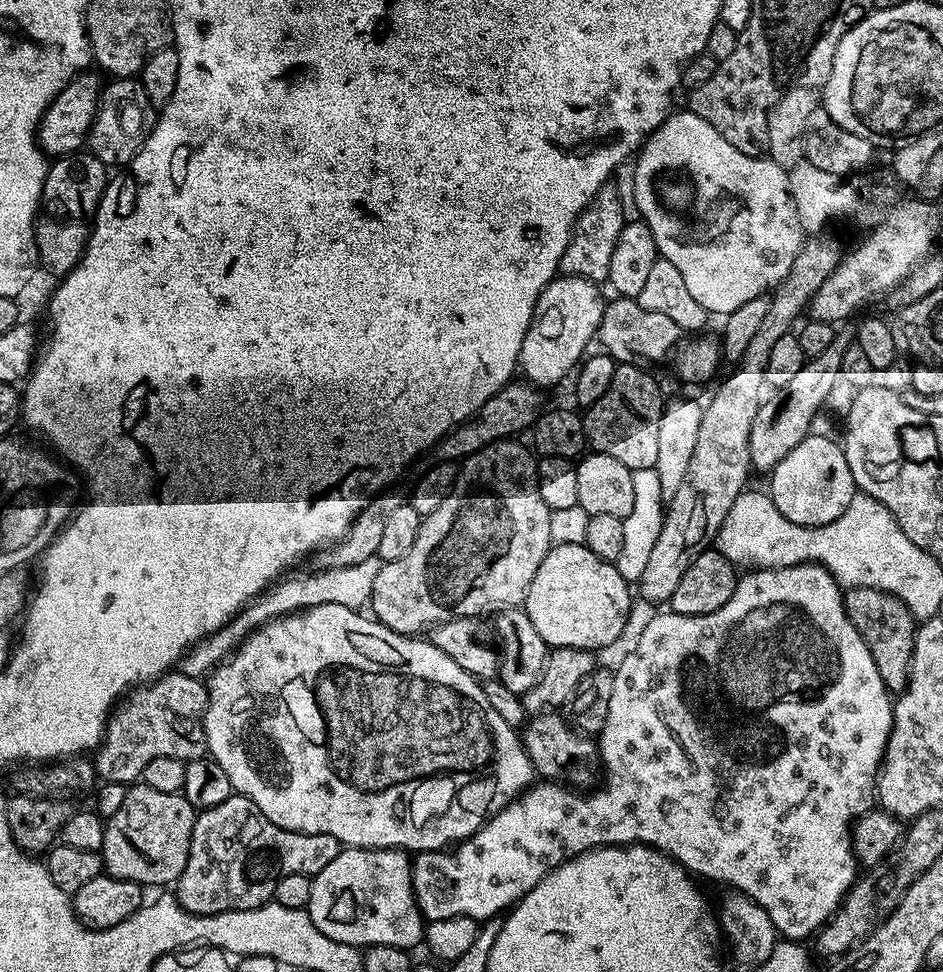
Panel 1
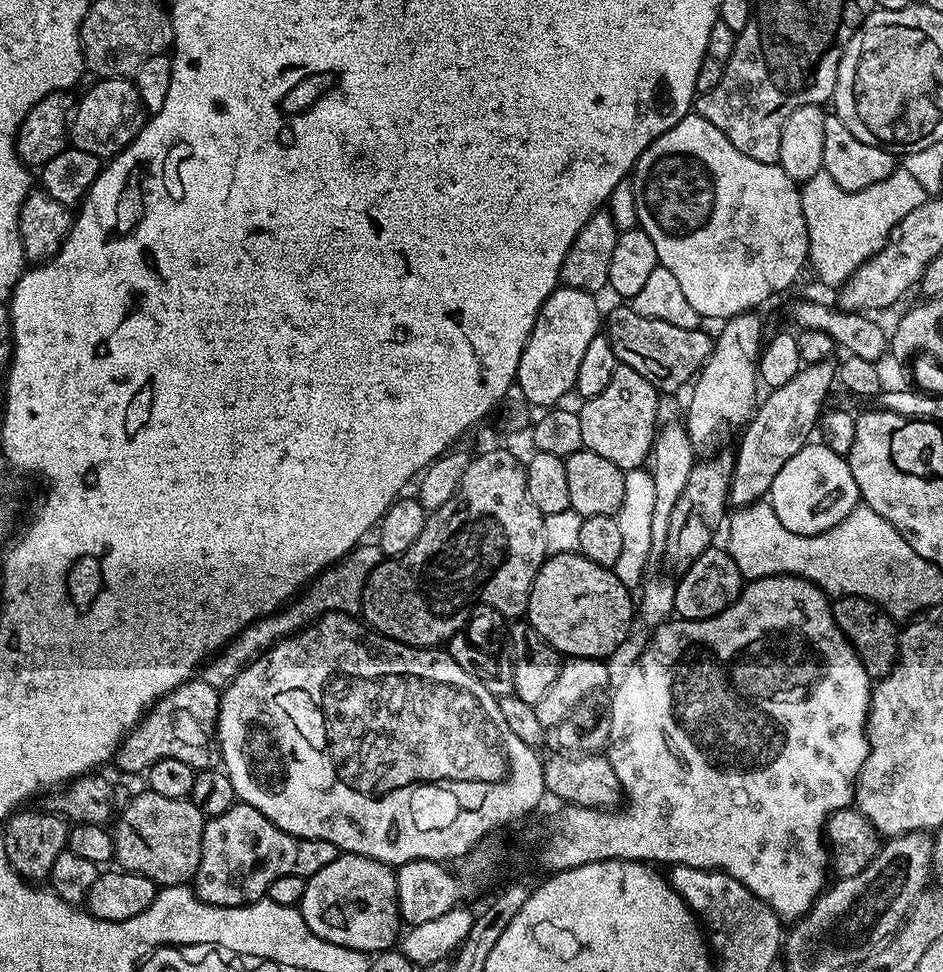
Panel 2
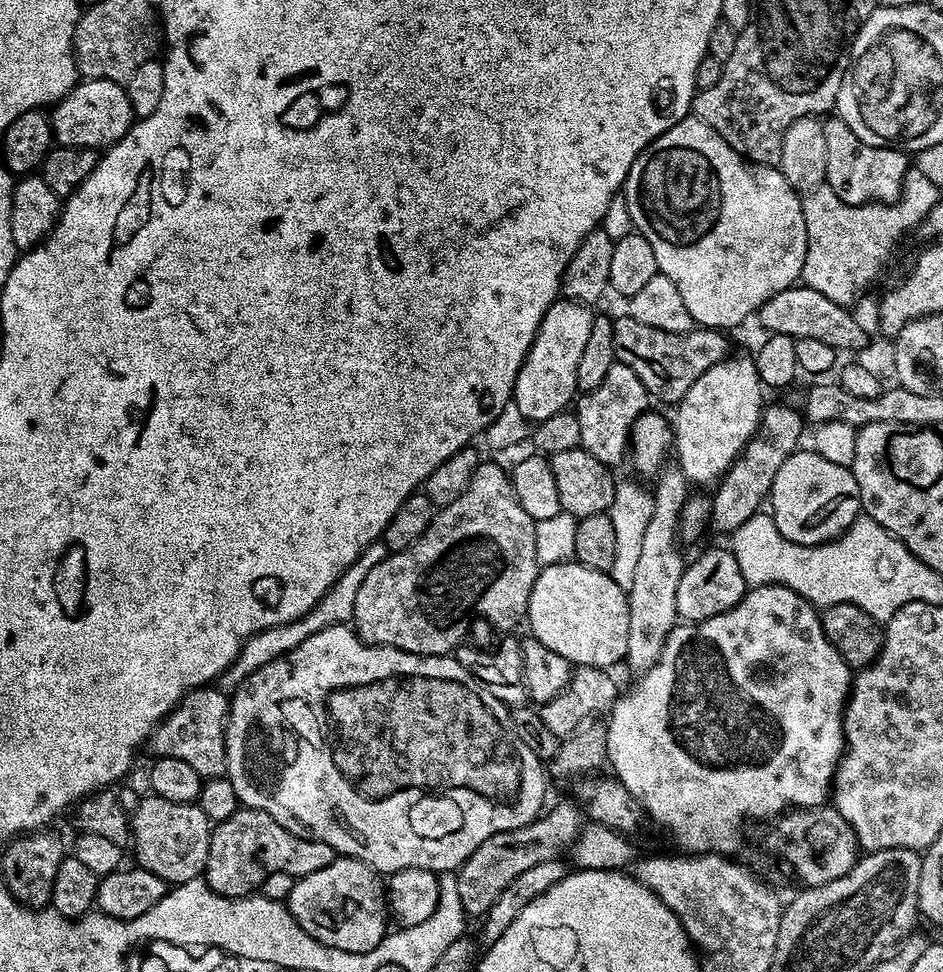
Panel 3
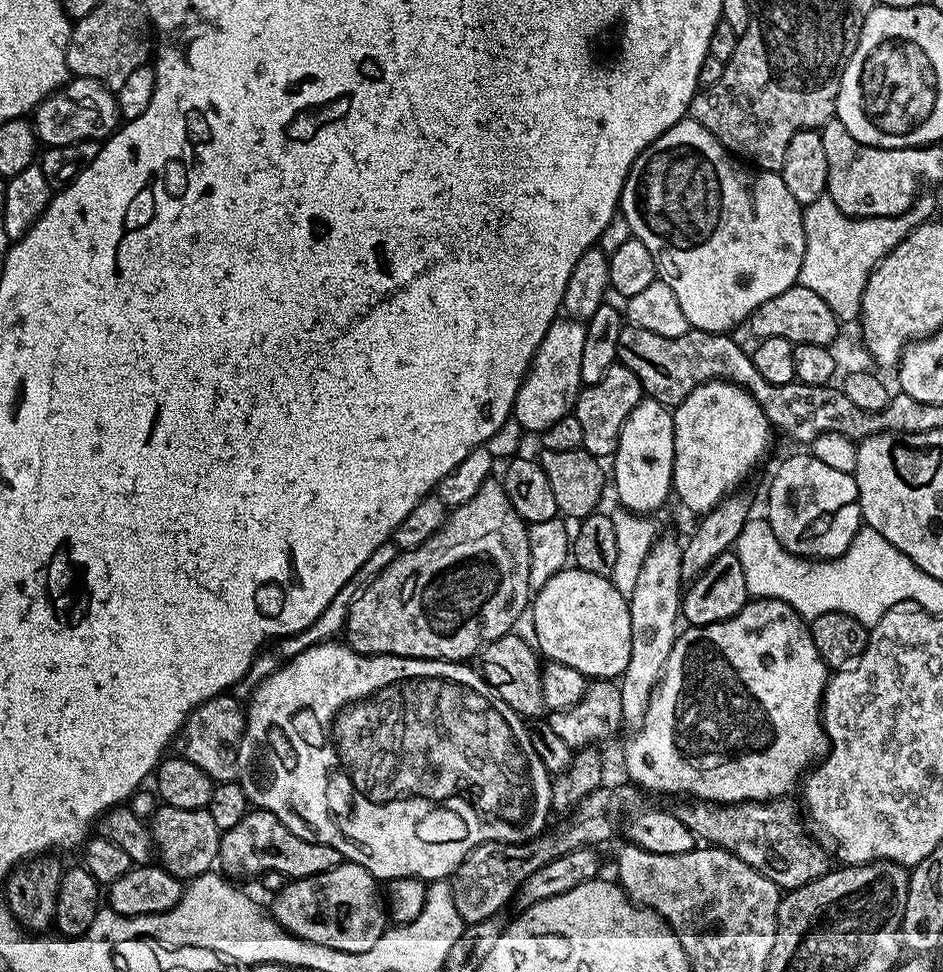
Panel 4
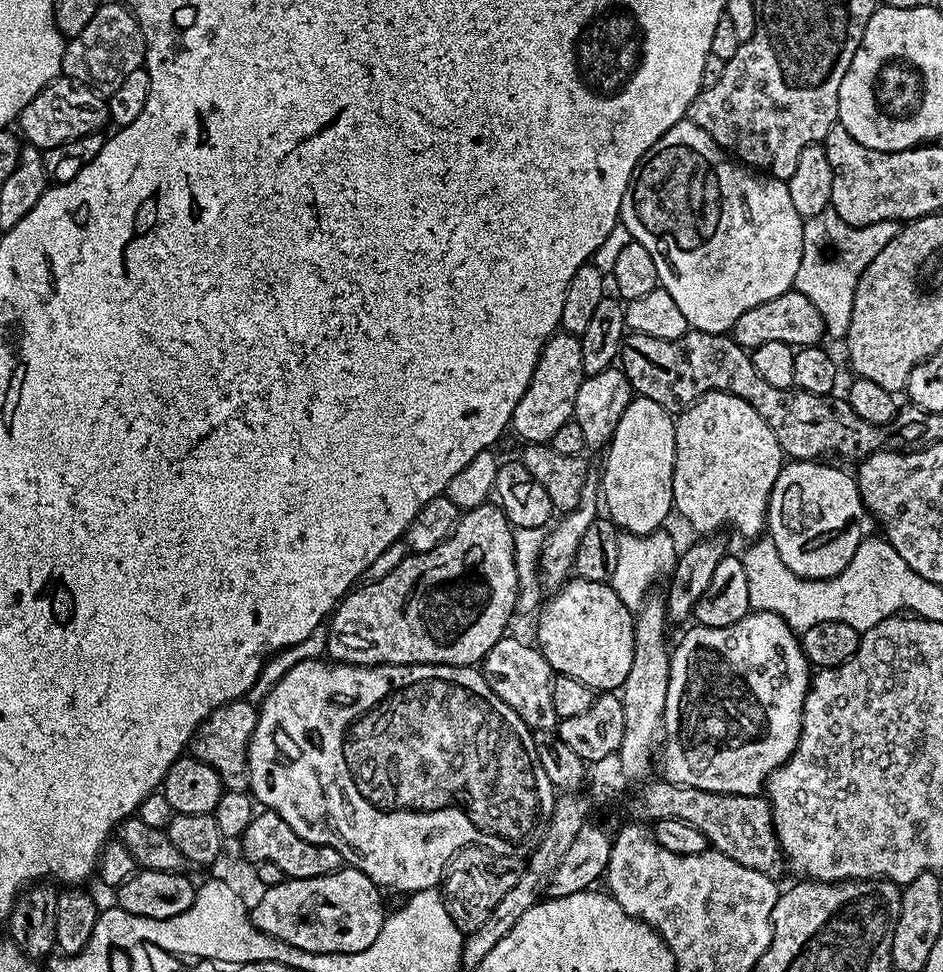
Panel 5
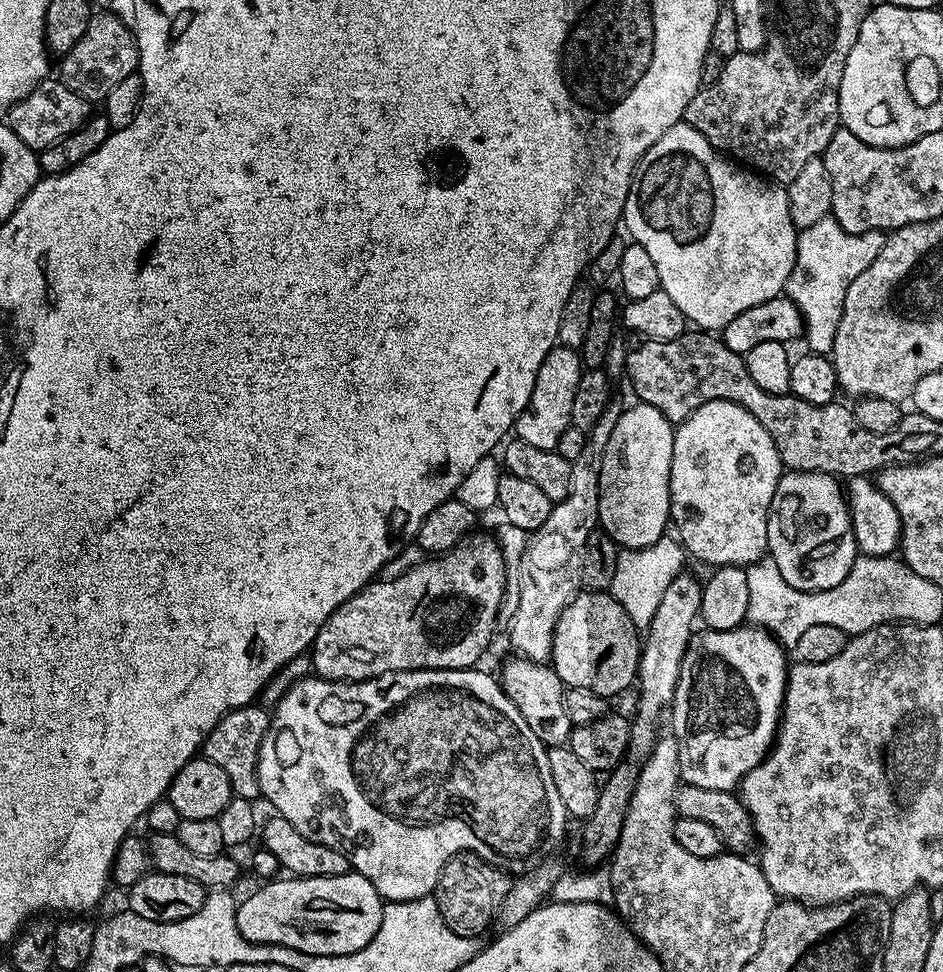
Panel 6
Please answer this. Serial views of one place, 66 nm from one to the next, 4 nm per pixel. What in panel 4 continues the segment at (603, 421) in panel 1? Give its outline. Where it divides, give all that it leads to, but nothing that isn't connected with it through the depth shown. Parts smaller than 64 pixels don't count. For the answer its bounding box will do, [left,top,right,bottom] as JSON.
[574,362,645,458]

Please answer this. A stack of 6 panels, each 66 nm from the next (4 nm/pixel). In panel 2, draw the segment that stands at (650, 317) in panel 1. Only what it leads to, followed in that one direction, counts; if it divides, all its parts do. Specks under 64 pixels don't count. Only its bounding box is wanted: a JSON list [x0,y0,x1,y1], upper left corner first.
[606,306,714,393]

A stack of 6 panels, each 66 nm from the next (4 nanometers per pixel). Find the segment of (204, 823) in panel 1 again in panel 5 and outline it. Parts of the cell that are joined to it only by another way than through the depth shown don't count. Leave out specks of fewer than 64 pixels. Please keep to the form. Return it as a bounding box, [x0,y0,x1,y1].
[238,810,342,880]

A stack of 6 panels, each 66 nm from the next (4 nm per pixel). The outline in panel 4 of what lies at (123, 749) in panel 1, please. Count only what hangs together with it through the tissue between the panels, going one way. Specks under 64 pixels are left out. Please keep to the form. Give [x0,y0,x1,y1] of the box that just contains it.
[178,694,246,782]

